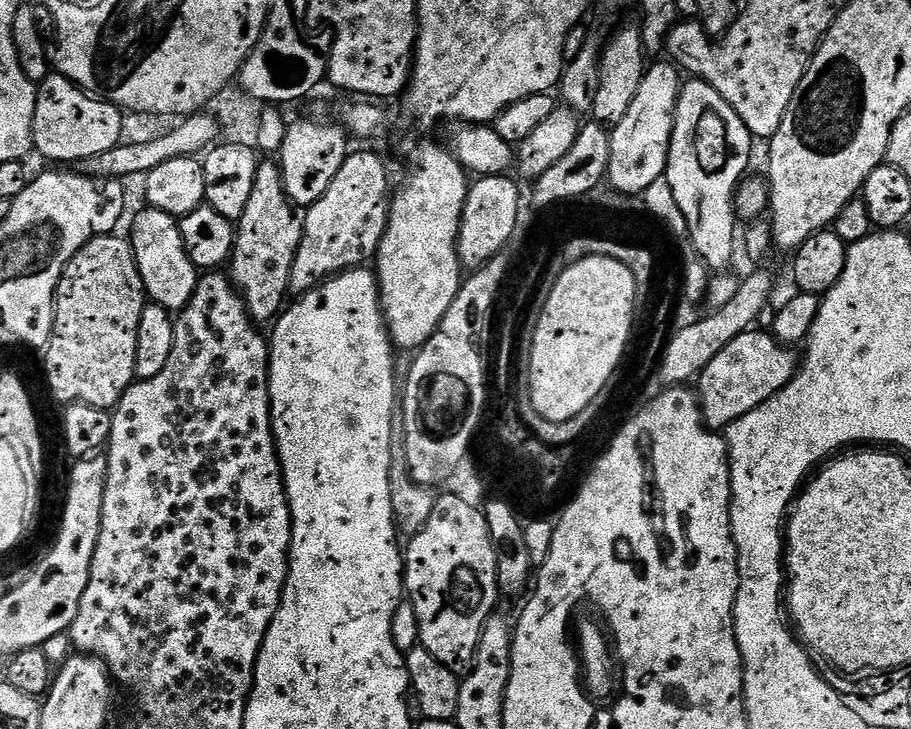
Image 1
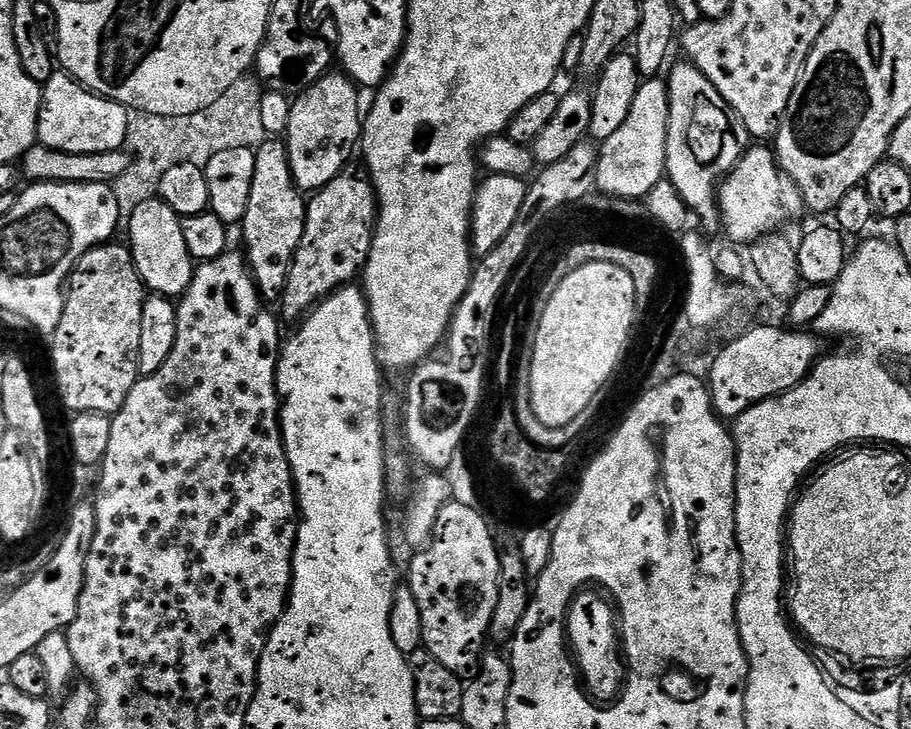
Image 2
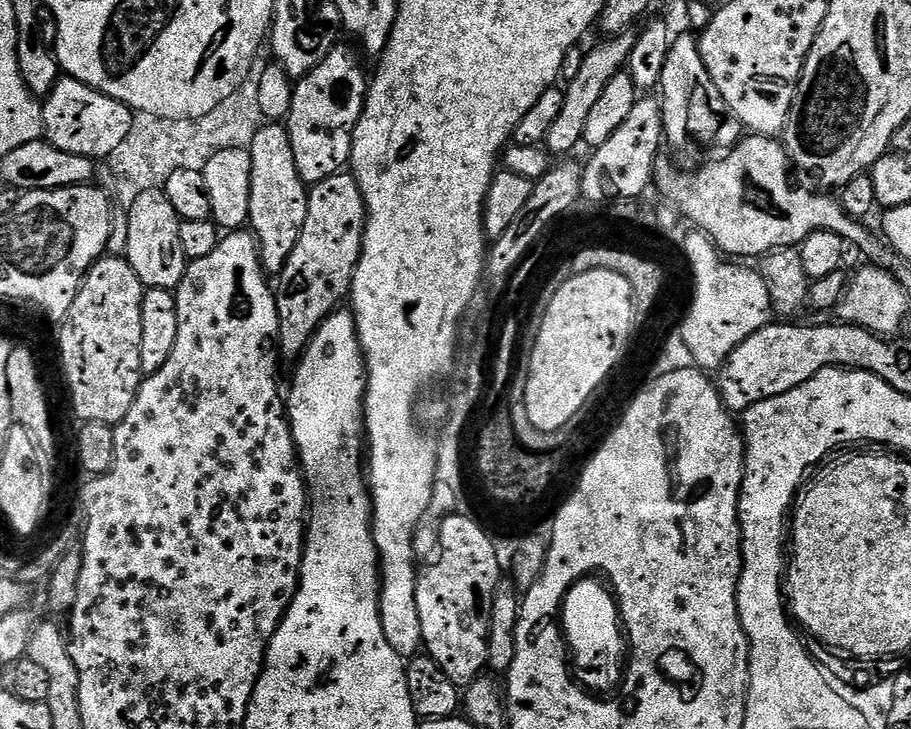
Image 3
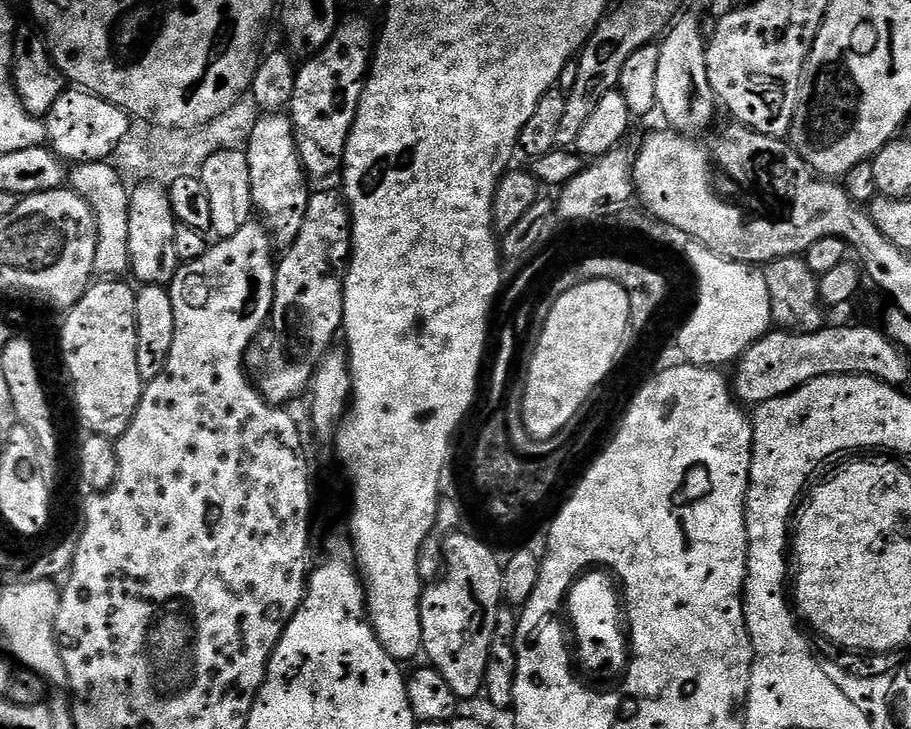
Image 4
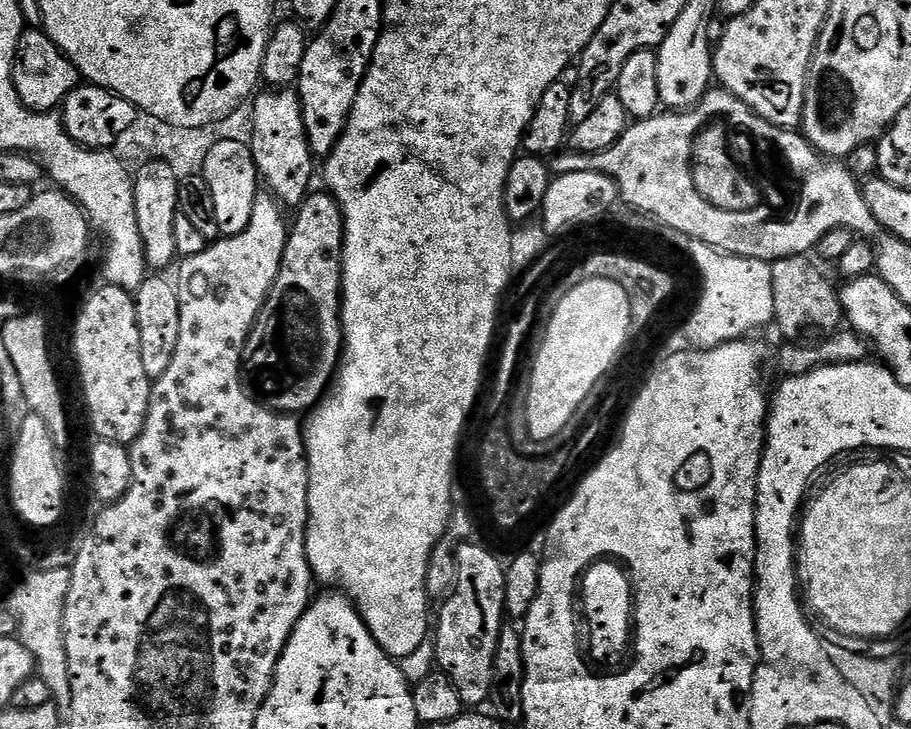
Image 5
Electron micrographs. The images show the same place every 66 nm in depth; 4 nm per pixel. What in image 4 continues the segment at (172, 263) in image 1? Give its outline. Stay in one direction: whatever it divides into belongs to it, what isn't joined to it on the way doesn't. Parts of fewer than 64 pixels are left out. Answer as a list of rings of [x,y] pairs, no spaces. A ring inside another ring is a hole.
[[[159,179],[135,185],[128,198],[128,213],[130,214],[128,262],[131,275],[136,275],[141,285],[171,285],[182,261],[174,250],[174,230],[178,221],[170,206],[167,187]]]

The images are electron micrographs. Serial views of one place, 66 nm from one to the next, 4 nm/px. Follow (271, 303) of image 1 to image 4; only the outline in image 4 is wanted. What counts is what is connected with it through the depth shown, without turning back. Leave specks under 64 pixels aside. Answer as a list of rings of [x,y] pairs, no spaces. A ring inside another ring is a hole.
[[[280,110],[261,115],[246,143],[246,151],[250,162],[250,186],[255,211],[264,215],[262,223],[268,229],[275,247],[287,250],[294,238],[298,238],[298,230],[302,230],[310,195],[304,164],[296,148],[296,128],[291,115]]]

